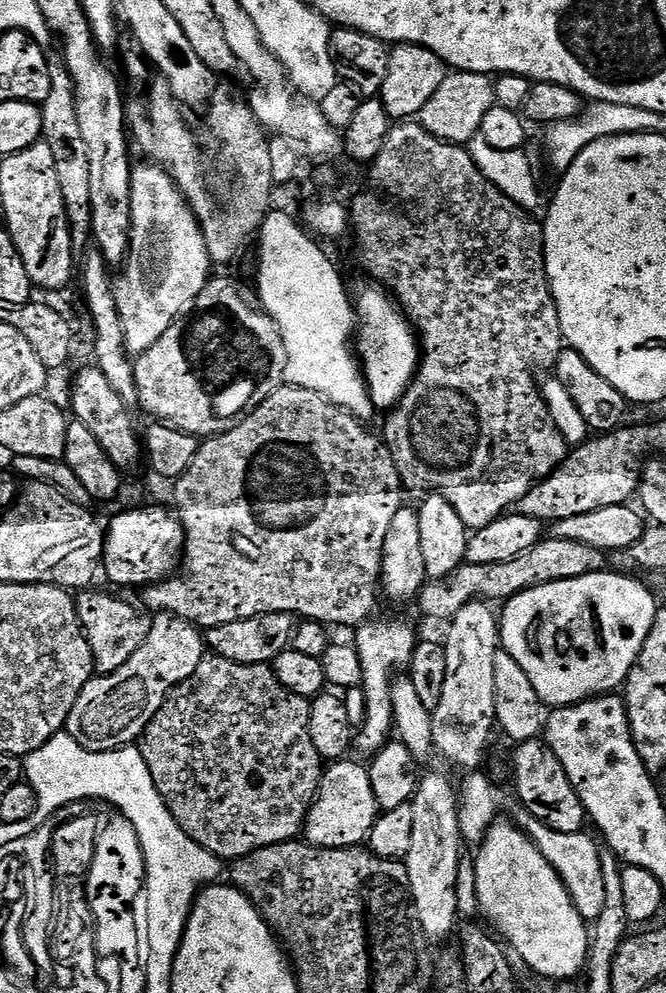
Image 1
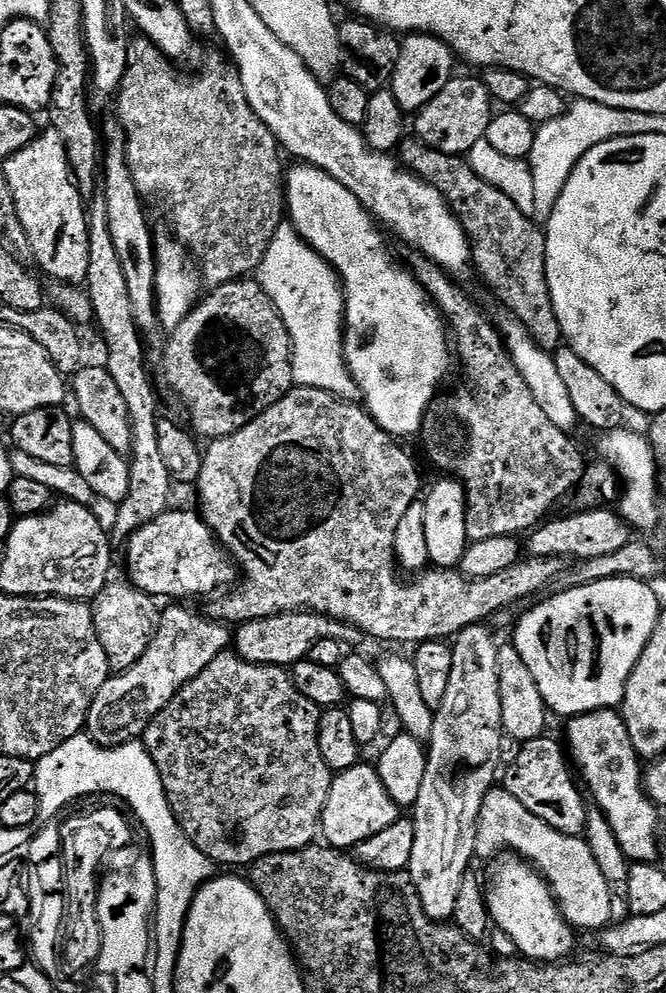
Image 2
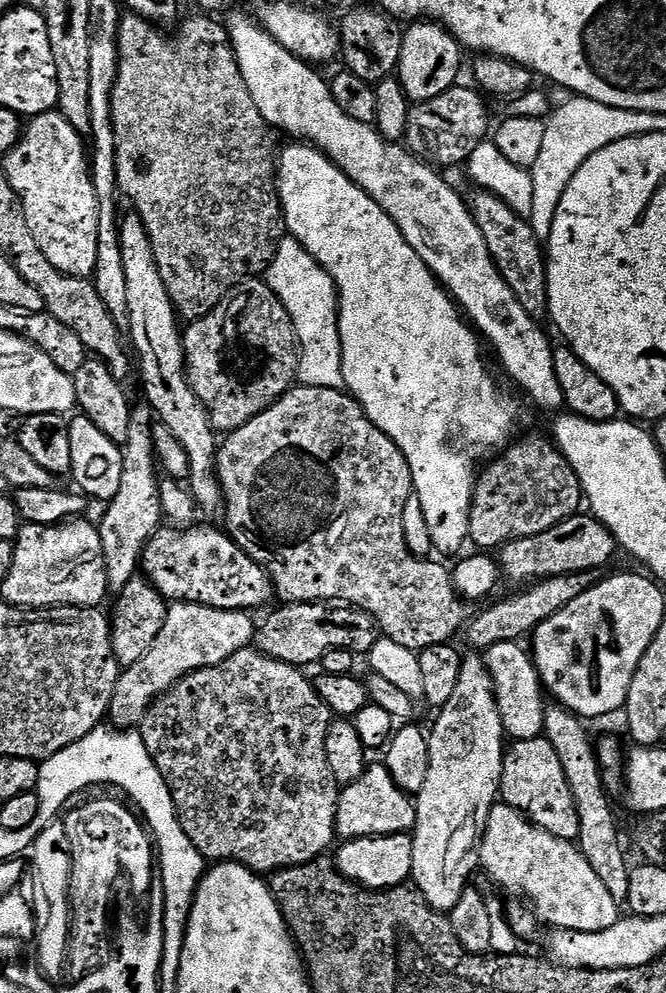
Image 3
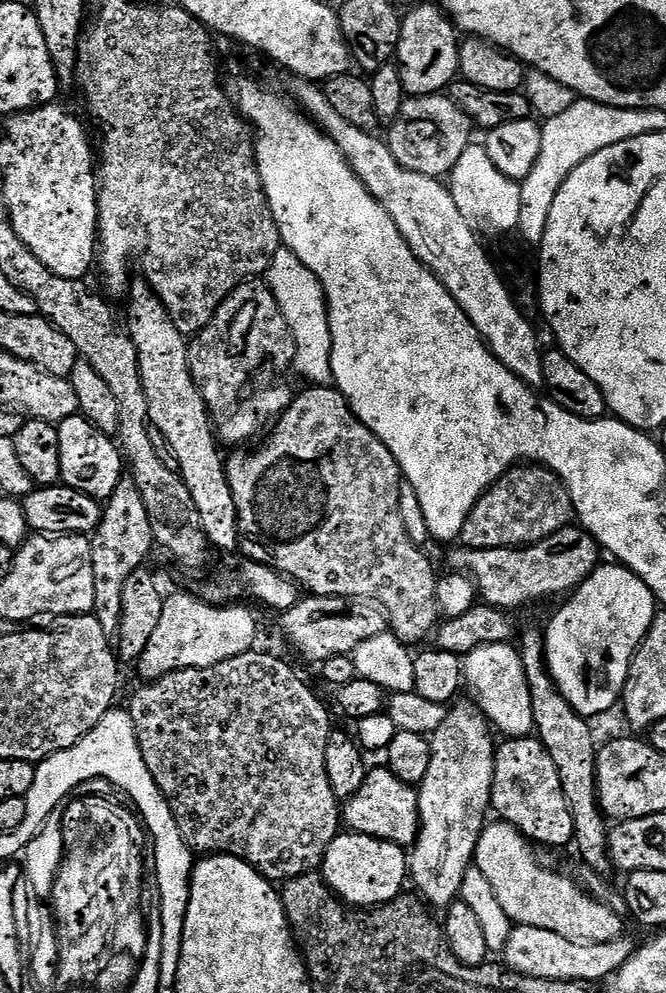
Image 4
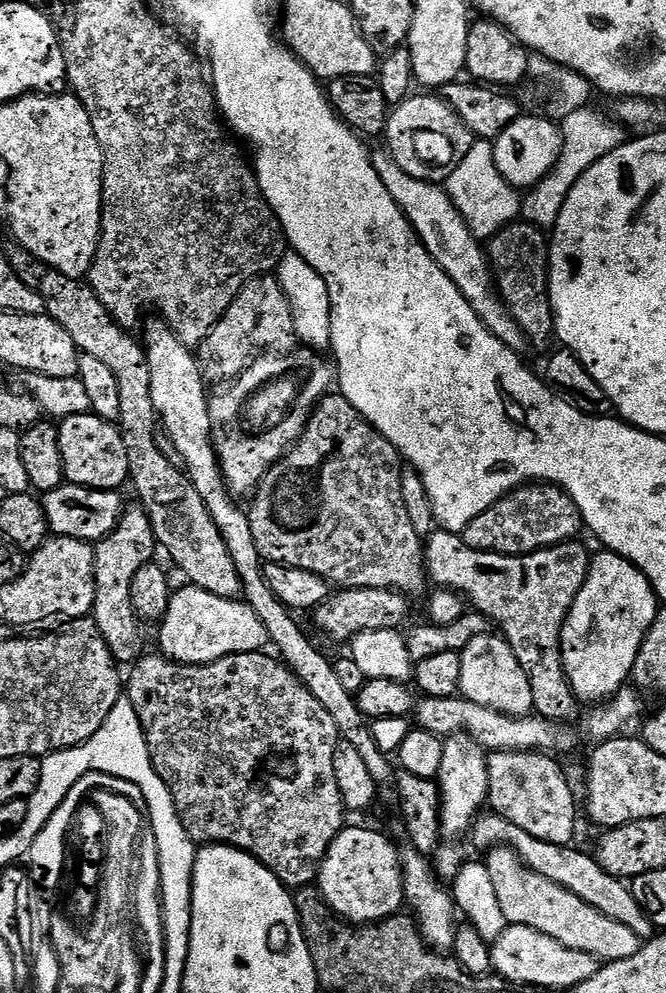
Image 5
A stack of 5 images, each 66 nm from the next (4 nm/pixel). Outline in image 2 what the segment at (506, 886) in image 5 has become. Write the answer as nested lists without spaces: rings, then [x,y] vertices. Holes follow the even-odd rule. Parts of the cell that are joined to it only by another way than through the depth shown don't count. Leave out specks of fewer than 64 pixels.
[[[496,786],[482,802],[480,821],[476,827],[476,856],[488,862],[505,850],[528,861],[544,877],[544,881],[548,883],[552,895],[556,898],[556,903],[560,905],[560,913],[564,915],[564,919],[572,925],[573,929],[603,930],[609,927],[612,920],[610,886],[606,886],[606,877],[602,875],[602,870],[590,851],[587,840],[583,836],[562,834],[558,830],[554,830],[554,826],[546,826],[546,822],[542,822],[542,818],[534,818],[534,814],[530,814],[530,810],[526,810],[526,806],[522,806],[522,802],[518,802],[518,798],[514,798],[514,794],[510,794],[507,788]]]

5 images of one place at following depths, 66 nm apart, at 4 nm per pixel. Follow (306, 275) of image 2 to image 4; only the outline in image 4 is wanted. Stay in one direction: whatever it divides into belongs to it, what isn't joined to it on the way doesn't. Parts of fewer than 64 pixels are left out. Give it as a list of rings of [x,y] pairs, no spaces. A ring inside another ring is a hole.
[[[287,246],[275,252],[272,264],[265,273],[265,281],[283,310],[288,327],[296,341],[296,354],[292,363],[302,377],[316,386],[324,386],[332,379],[332,335],[330,334],[327,295],[323,283],[302,263]]]

